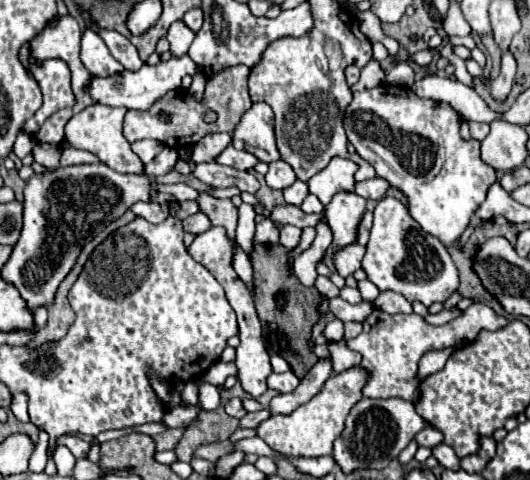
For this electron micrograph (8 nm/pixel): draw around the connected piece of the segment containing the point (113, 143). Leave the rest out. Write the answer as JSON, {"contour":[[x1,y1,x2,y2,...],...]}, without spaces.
{"contour":[[92,103,84,107,80,113,76,113,68,123,66,123,66,139,72,147,84,149,94,153,102,163,112,167,114,171,120,173,142,173,142,161,134,155,130,149,130,143,122,135,122,121,124,121,124,107,106,107,100,103]]}

